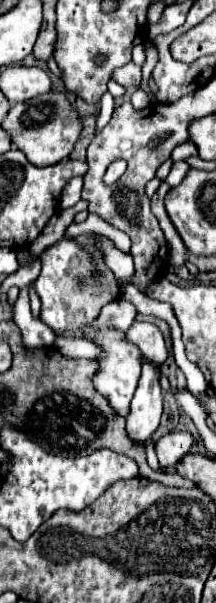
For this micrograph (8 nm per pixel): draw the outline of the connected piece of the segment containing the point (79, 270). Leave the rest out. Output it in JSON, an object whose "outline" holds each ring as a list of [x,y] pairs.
{"outline":[[[58,240],[52,246],[48,246],[40,256],[42,270],[40,276],[36,278],[36,290],[42,298],[42,312],[40,318],[44,324],[48,324],[54,332],[62,330],[78,330],[92,322],[100,308],[112,300],[110,292],[98,292],[94,288],[94,278],[92,278],[92,264],[90,256],[72,240]]]}

